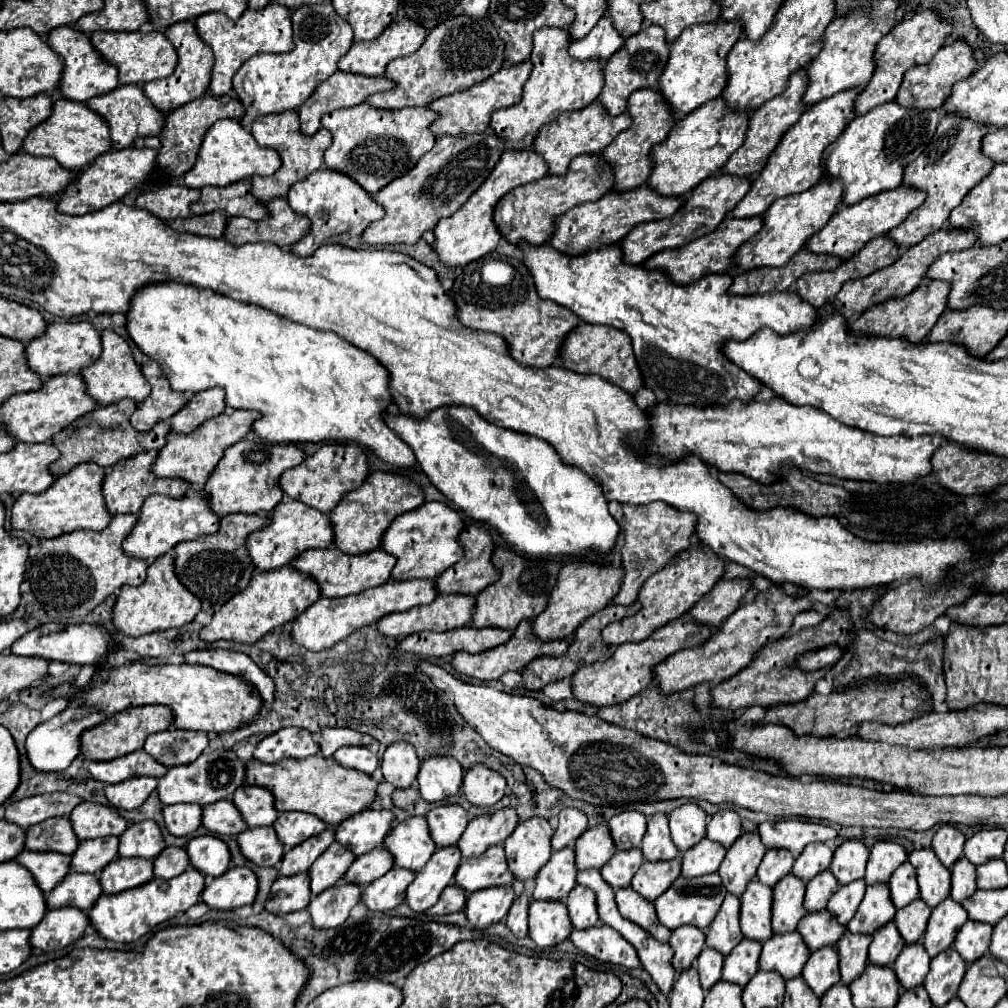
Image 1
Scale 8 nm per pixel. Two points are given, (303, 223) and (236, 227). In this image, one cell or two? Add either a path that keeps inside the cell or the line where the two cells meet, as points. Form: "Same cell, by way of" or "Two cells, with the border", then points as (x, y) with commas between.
Same cell, by way of (284, 240), (236, 229)

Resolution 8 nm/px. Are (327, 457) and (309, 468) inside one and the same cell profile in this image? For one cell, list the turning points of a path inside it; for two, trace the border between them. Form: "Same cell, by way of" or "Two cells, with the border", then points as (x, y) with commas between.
Same cell, by way of (318, 459)

